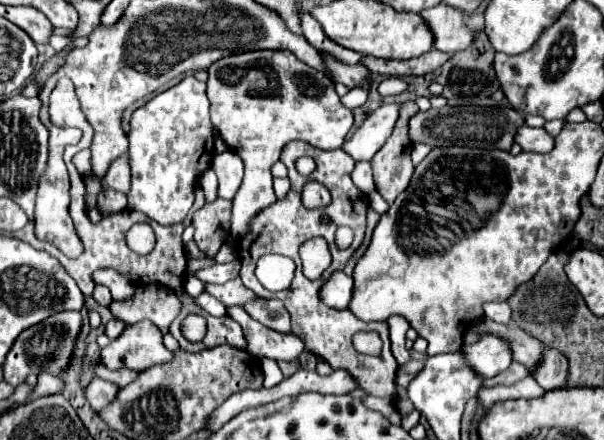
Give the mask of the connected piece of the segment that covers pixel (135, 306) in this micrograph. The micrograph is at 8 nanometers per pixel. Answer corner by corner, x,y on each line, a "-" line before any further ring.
137,285
131,299
111,303
111,313
123,323
131,325
141,319
149,319
161,331
169,331
169,326
180,313
180,309
181,303
173,291
155,293
151,291
151,285

